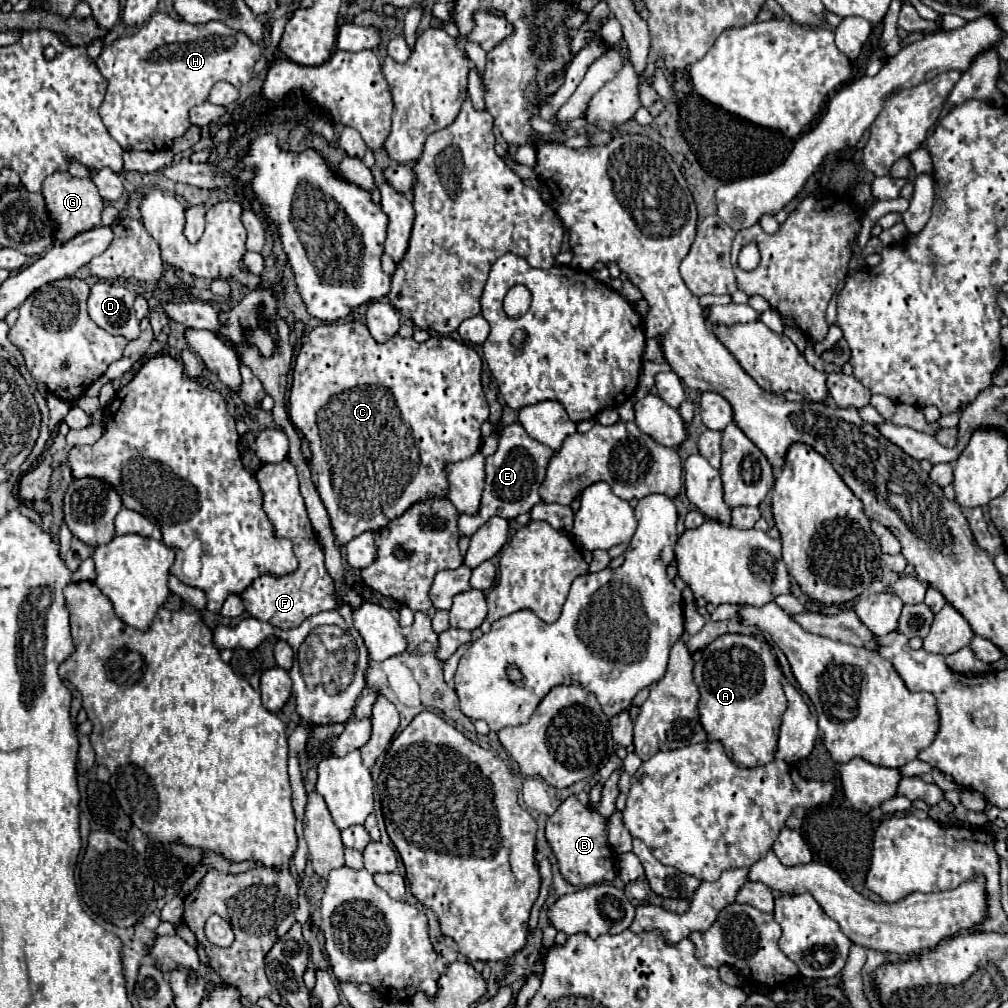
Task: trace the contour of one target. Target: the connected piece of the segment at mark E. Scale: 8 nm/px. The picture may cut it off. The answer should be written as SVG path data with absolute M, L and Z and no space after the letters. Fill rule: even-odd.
M518 422L504 426L498 450L486 458L486 480L484 480L486 486L482 492L480 508L476 514L462 514L460 516L460 522L458 522L460 534L472 536L492 516L500 516L500 518L510 520L510 518L516 518L518 514L530 512L530 508L540 502L538 488L544 480L546 462L552 454L554 452L548 446L530 438Z

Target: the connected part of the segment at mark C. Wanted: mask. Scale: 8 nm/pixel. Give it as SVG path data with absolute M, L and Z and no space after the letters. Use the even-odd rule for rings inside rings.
M328 322L328 324L316 326L304 338L292 372L294 372L294 382L292 382L292 390L290 390L288 414L290 414L290 420L294 422L294 426L300 428L300 432L310 442L312 478L314 478L316 490L318 490L318 494L320 494L320 498L322 498L322 502L324 502L324 506L326 506L326 510L330 514L332 530L334 530L336 542L340 546L344 546L346 542L350 542L354 536L358 536L362 532L380 530L390 520L398 518L404 510L408 510L412 504L416 504L416 502L420 502L424 498L446 496L448 484L446 484L446 476L444 476L444 466L448 462L464 460L464 458L472 456L480 448L480 442L482 442L480 426L488 420L488 402L484 398L482 384L480 384L482 360L476 354L476 350L472 350L470 346L466 346L462 342L456 342L452 338L432 336L424 344L418 344L414 338L402 338L402 336L396 334L388 342L378 344L370 336L366 324L362 324L362 322Z

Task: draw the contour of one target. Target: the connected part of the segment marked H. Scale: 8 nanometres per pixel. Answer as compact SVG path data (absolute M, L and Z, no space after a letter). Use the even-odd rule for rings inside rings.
M156 12L146 24L136 30L136 34L116 38L110 46L104 46L102 54L96 60L100 74L104 74L104 78L108 80L106 98L100 108L102 122L124 150L156 152L168 148L190 126L188 110L196 104L206 102L208 92L216 82L224 80L232 86L244 86L250 82L252 68L260 54L260 42L252 42L244 32L224 26L224 22L188 24L184 20Z

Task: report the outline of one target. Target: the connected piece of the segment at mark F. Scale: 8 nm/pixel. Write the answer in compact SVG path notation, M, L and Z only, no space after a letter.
M282 460L278 464L262 464L262 468L256 472L260 490L264 494L264 512L268 514L270 522L274 524L276 536L290 538L294 544L294 554L298 556L298 570L284 576L284 578L274 578L264 574L262 578L254 580L250 588L242 592L242 602L246 610L254 616L260 618L262 622L270 622L282 630L290 630L300 626L304 618L324 612L324 610L338 610L338 600L336 600L336 590L334 590L334 580L324 568L324 552L316 540L316 534L312 530L312 524L306 514L304 498L300 494L300 482L296 476L296 468L288 462Z

